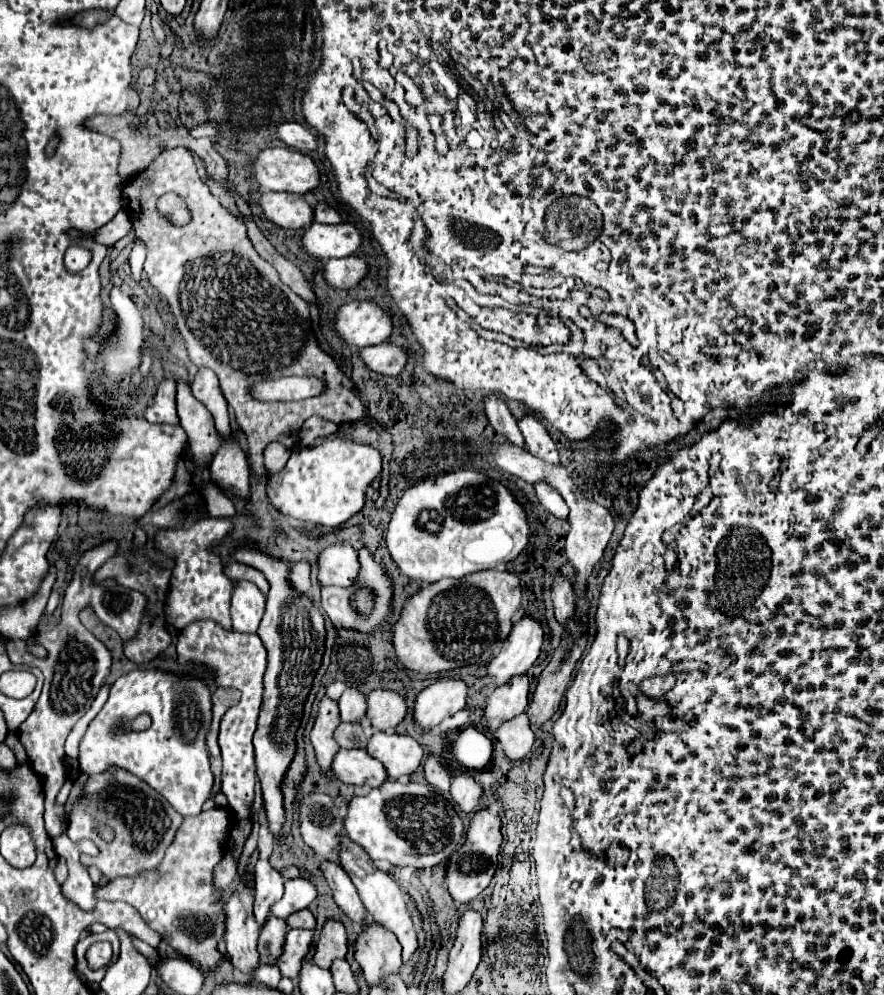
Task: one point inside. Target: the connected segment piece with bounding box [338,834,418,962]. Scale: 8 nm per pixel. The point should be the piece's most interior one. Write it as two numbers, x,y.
380,893

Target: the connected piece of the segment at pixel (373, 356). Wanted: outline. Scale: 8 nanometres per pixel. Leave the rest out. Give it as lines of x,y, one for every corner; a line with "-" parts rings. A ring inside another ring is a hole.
380,344
380,346
370,346
360,350
358,358
374,372
386,374
386,376
396,376
406,364
406,356
398,346
392,344

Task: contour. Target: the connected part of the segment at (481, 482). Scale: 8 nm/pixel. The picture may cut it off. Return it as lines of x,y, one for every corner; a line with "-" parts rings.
460,470
444,474
436,480
424,480
404,492
392,512
392,520
386,530
386,546
404,576
432,584
442,578
462,578
466,574
496,568
498,564
514,560
524,550
528,534
526,514
506,486
480,472

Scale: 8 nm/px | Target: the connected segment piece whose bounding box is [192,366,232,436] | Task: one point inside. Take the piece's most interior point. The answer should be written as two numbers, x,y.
205,387

